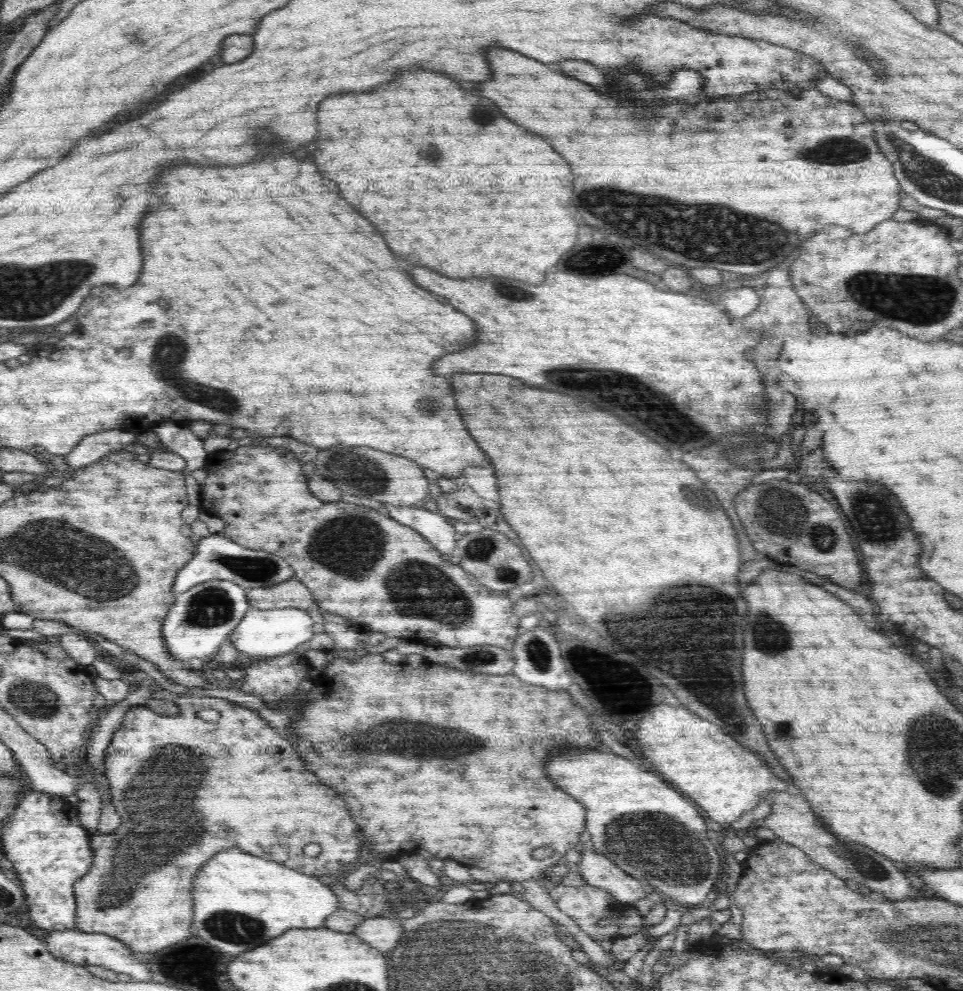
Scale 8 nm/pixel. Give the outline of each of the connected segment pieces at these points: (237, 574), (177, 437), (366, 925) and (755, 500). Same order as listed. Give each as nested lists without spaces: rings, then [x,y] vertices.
[[[210,534],[208,537],[198,537],[196,546],[192,560],[189,560],[176,576],[176,582],[173,584],[176,596],[210,580],[229,580],[247,591],[252,588],[274,586],[295,577],[292,567],[279,556],[244,548],[224,536]]]
[[[160,421],[152,430],[166,450],[179,454],[186,460],[187,472],[206,466],[205,461],[209,454],[204,449],[204,443],[188,429],[187,425],[174,421]]]
[[[374,917],[364,919],[362,924],[356,926],[356,930],[352,934],[362,938],[364,942],[376,950],[388,952],[388,950],[394,950],[398,946],[403,930],[404,927],[398,918]]]
[[[787,479],[750,485],[735,496],[737,515],[758,552],[774,562],[828,576],[836,584],[854,590],[862,584],[860,560],[844,522],[830,504],[806,483],[792,483]]]

